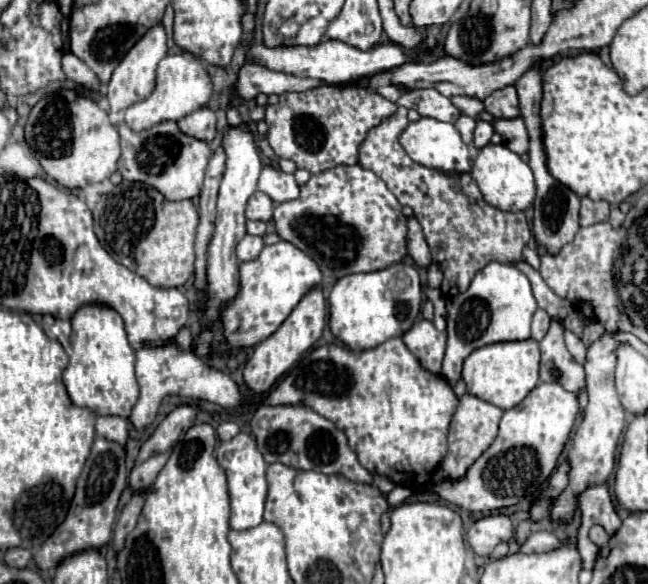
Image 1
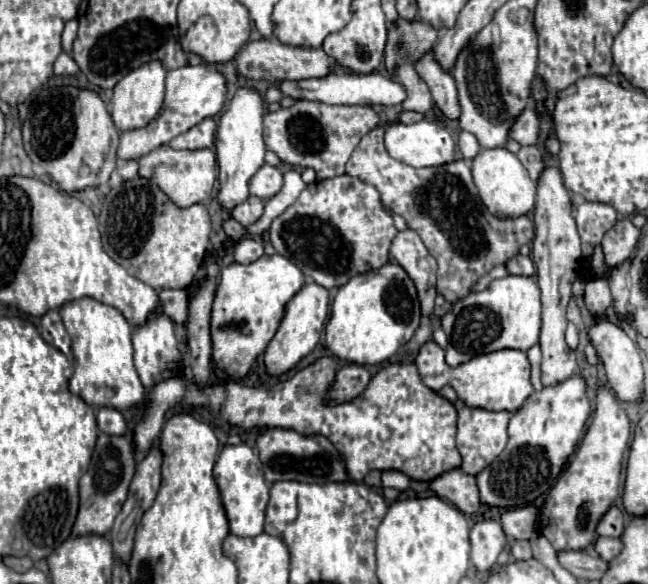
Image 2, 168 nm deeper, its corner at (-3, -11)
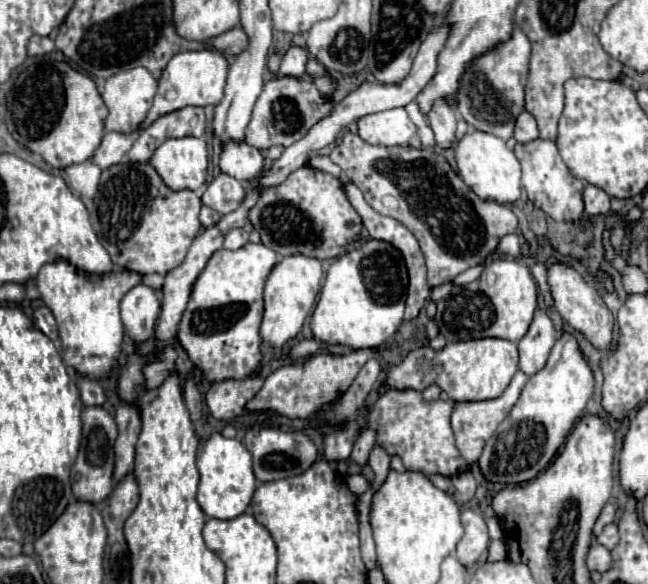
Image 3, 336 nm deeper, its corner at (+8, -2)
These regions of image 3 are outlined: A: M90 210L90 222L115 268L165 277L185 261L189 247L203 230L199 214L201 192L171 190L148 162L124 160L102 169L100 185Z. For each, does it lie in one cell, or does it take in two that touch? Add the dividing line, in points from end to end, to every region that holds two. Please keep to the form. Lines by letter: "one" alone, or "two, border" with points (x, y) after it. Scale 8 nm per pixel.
A: one

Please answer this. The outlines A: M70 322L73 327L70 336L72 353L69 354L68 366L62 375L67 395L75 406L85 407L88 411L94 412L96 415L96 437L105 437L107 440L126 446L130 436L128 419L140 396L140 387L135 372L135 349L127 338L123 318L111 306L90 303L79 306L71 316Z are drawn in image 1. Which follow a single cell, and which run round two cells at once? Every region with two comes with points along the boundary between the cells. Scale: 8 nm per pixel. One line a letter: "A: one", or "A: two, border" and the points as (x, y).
A: two, border (96, 417), (99, 415), (119, 415), (127, 419)

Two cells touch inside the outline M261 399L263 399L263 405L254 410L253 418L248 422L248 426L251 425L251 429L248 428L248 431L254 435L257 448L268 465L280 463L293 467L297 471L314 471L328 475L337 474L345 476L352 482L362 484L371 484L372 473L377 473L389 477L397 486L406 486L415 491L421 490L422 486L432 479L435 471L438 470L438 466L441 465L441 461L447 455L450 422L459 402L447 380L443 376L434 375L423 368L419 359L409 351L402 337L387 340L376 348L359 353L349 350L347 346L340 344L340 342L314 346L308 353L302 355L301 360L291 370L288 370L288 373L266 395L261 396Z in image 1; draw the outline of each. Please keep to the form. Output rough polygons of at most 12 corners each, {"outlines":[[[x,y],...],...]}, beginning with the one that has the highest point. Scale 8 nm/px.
{"outlines":[[[402,337],[314,346],[261,399],[308,406],[415,491],[459,402]],[[260,405],[248,426],[265,463],[362,484],[345,433],[308,406]]]}

